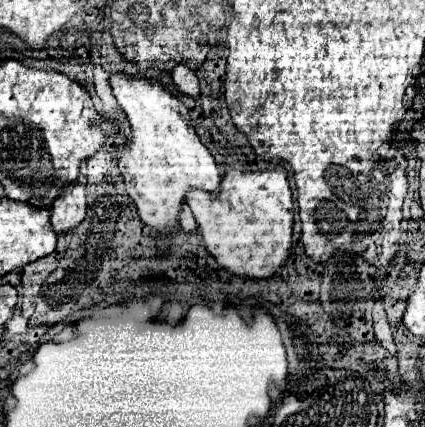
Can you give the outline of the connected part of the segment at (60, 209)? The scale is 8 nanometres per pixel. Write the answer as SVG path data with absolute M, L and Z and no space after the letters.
M74 184L72 190L62 196L50 208L50 222L58 234L72 232L86 218L86 186Z

